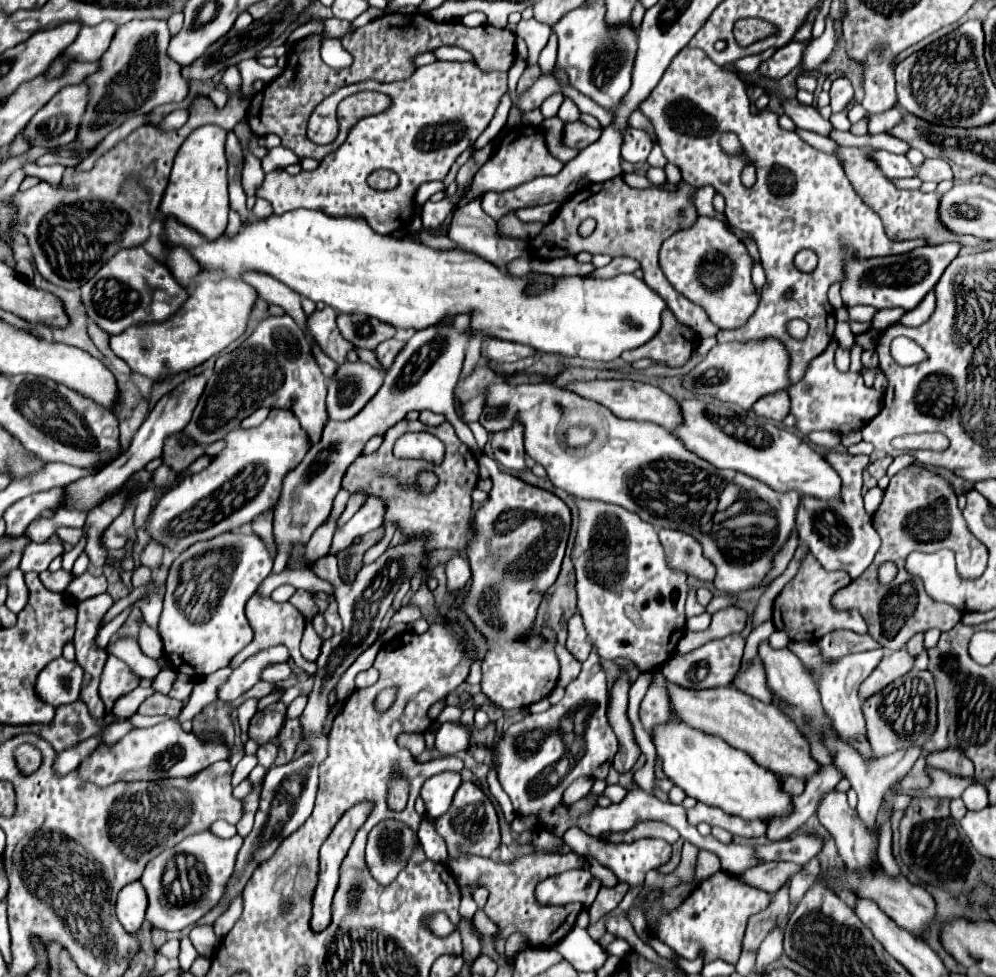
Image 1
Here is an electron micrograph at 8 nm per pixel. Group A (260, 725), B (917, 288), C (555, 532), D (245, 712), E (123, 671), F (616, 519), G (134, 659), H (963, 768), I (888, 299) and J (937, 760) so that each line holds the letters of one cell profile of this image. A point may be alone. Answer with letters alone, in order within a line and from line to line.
A
B I
C
D
E
F
G
H J

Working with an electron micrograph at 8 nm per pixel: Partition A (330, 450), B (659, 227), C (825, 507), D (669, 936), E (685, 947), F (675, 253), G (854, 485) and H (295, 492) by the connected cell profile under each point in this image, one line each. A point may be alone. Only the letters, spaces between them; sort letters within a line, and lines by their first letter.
A H
B
C G
D E
F

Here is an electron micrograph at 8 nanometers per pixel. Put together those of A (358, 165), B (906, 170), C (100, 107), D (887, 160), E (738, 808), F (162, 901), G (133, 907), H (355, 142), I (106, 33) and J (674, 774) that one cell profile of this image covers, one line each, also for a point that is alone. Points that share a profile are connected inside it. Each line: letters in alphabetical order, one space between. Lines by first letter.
A H
B D
C
E J
F
G
I

